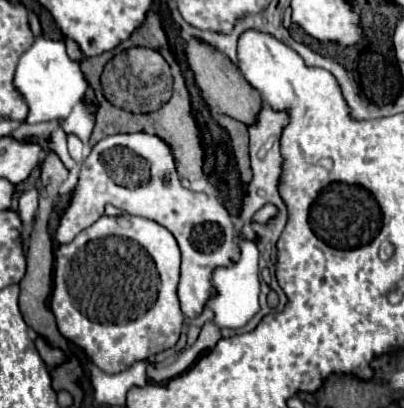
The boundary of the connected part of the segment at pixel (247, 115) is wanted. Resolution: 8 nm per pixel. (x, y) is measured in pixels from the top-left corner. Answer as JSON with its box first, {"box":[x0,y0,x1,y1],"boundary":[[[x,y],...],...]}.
{"box":[185,39,263,125],"boundary":[[[191,39],[185,47],[185,57],[187,57],[187,63],[189,63],[193,75],[195,75],[195,83],[201,89],[201,95],[203,95],[203,99],[209,105],[213,115],[217,115],[217,113],[229,115],[245,125],[253,125],[257,121],[257,115],[263,107],[263,99],[261,99],[259,91],[255,91],[243,79],[237,65],[233,65],[225,53],[211,47],[209,43],[203,43],[199,39]]]}

